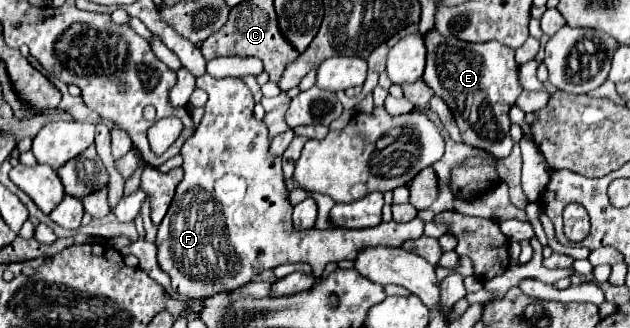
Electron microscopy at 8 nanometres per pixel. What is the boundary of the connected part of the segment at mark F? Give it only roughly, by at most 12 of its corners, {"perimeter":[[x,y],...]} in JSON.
{"perimeter":[[240,78],[206,114],[156,244],[188,298],[286,262],[354,260],[424,222],[292,226],[282,158]]}

